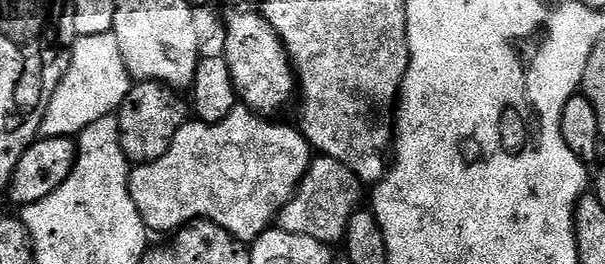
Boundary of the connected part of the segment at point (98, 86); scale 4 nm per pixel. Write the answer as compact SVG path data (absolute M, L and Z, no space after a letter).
M112 32L94 36L77 36L72 44L71 66L67 68L58 90L43 116L40 136L75 137L90 123L113 115L124 103L132 85L129 72L119 53L117 36Z

